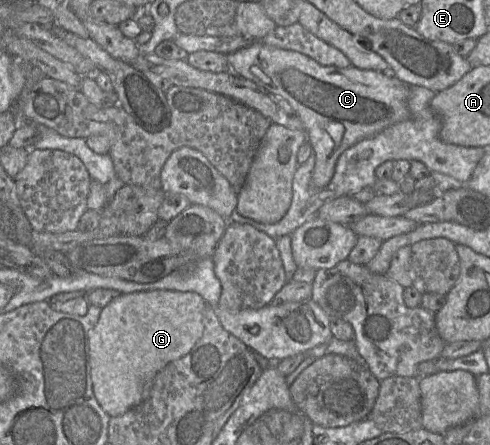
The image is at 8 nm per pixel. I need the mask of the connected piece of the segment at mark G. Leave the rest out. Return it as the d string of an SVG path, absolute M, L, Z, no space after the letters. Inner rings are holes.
M154 290L121 294L101 310L97 324L89 331L89 362L93 393L101 408L110 416L116 417L146 400L158 372L168 363L186 355L203 335L203 314L206 301L195 292L179 292L169 290Z

